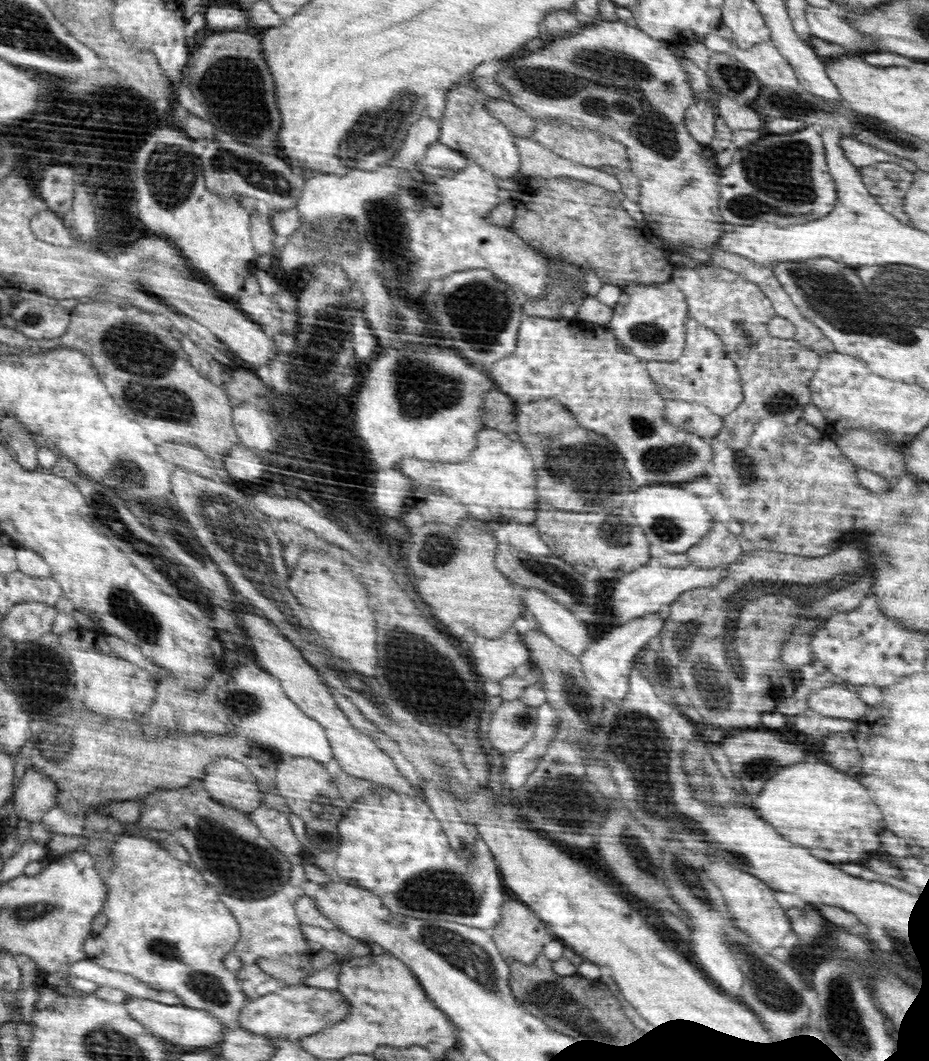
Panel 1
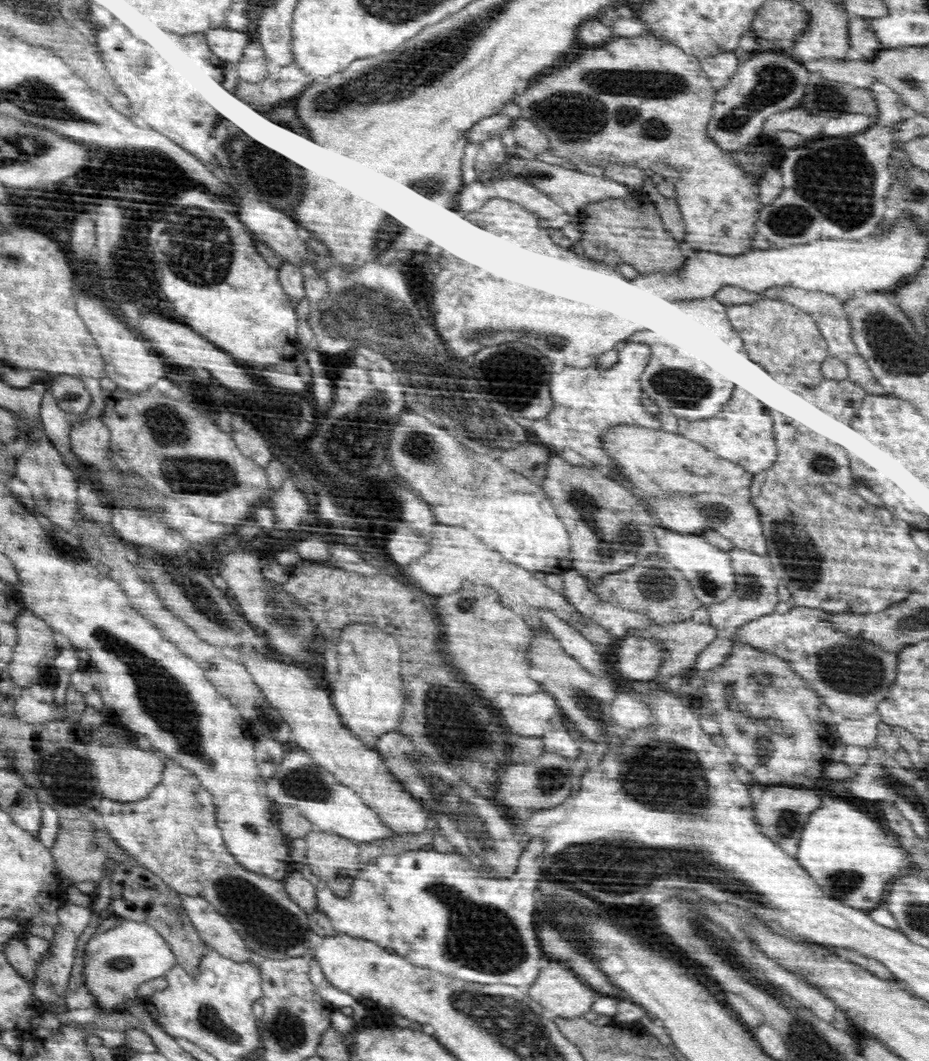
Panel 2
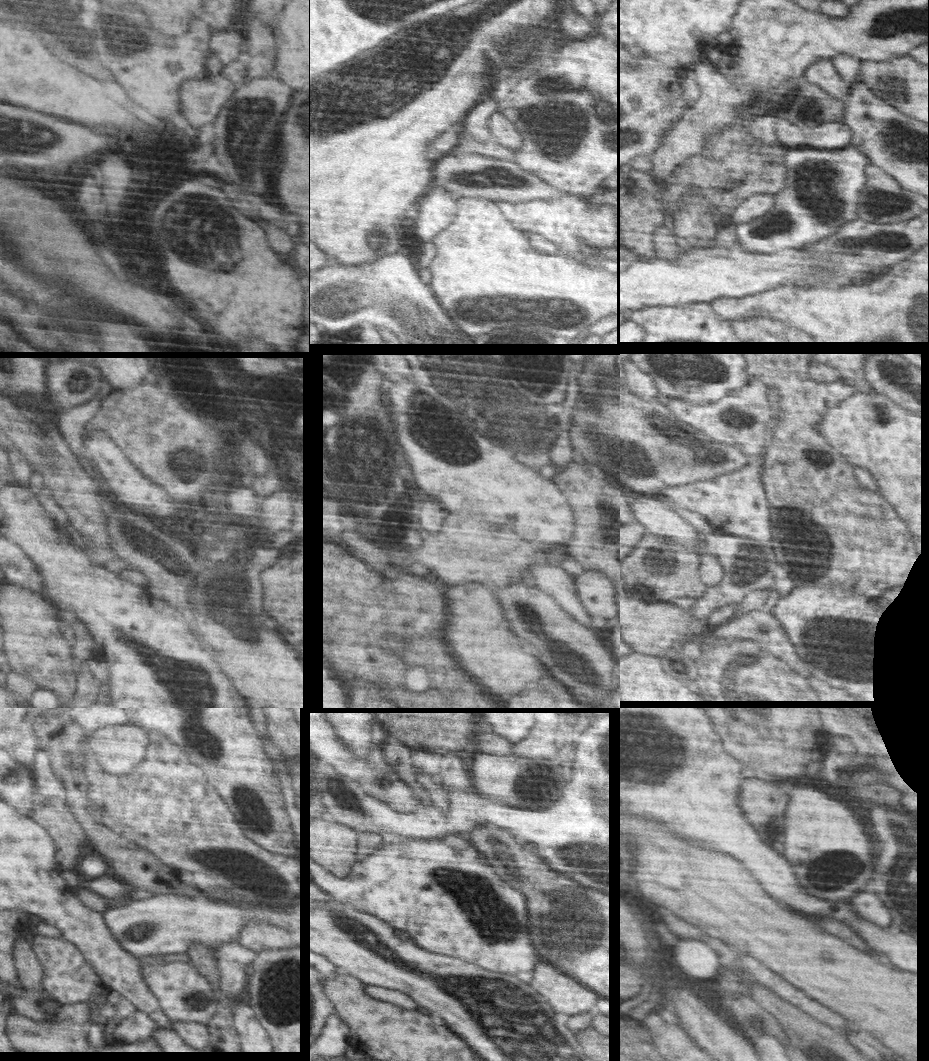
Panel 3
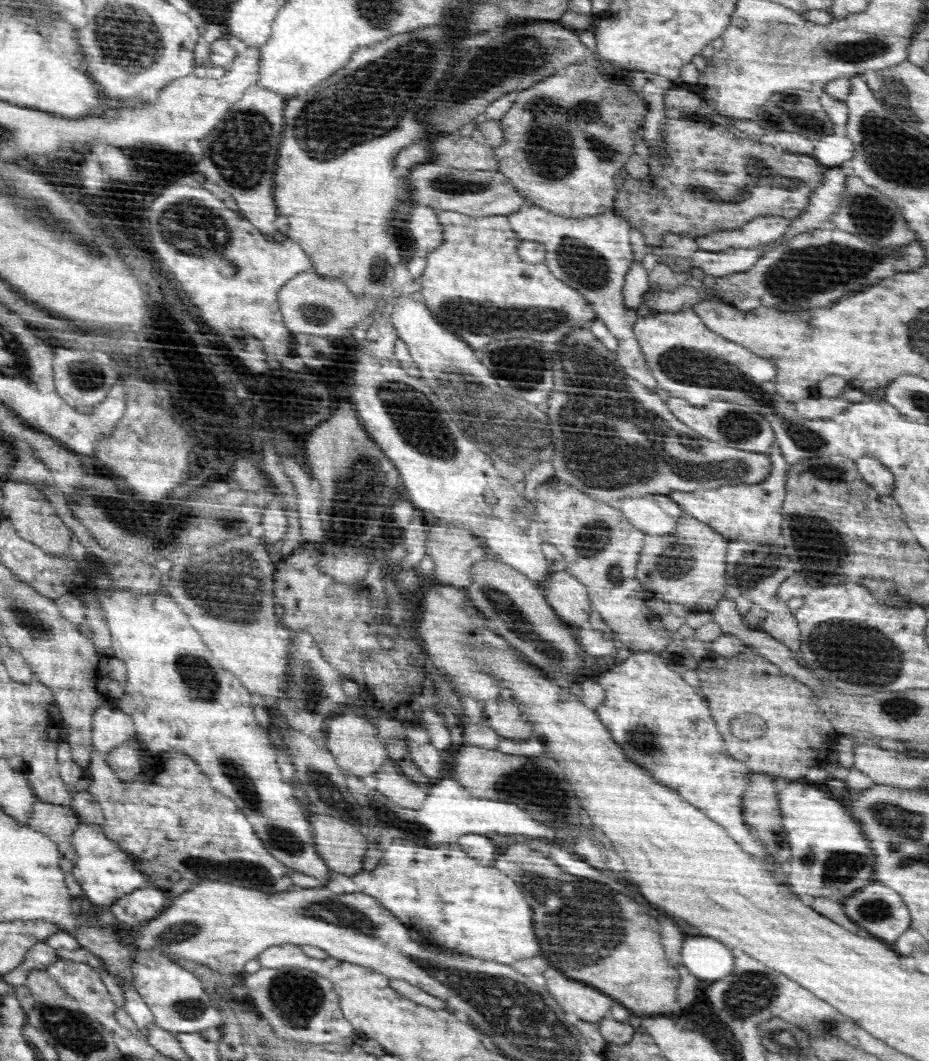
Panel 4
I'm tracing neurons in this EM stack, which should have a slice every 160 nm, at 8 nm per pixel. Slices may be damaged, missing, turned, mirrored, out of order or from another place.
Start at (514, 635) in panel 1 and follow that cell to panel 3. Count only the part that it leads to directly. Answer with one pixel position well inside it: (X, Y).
(512, 717)

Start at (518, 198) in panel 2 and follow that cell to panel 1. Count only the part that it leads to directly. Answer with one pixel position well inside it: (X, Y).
(470, 129)

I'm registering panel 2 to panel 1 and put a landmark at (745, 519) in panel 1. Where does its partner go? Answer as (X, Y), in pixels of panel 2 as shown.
(790, 575)

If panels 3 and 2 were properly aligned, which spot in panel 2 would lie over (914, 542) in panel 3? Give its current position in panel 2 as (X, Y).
(917, 557)

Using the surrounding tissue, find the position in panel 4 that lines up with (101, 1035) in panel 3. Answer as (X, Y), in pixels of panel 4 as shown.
(111, 1044)

